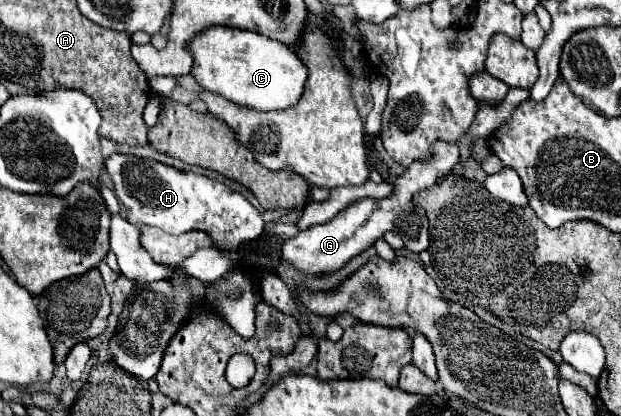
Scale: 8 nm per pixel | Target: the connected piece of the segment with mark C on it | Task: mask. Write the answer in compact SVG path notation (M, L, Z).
M211 27L193 39L189 49L195 57L191 75L205 89L219 93L237 105L253 107L259 111L293 107L301 99L305 81L309 77L307 67L291 47L255 31Z

